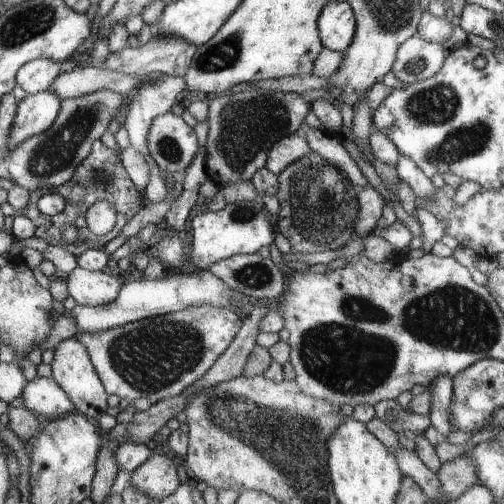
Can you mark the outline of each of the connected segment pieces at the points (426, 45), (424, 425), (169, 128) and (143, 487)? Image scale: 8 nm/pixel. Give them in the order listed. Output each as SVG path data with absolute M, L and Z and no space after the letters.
M418 34L410 37L397 50L397 62L393 64L394 76L408 85L434 76L441 71L448 56L448 50L442 45L426 41Z
M396 399L381 400L375 406L376 418L388 425L396 434L400 432L425 432L431 426L429 416L422 416L404 410Z
M170 111L152 120L148 132L148 152L163 172L172 174L188 168L198 149L194 130L180 116Z
M154 453L154 456L131 472L129 483L161 503L181 486L177 470L179 461L176 457L173 459L173 456L166 458Z

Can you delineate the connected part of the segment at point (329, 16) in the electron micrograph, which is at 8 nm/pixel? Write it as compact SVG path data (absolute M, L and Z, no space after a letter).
M347 1L326 4L317 25L327 49L342 53L356 38L356 14Z

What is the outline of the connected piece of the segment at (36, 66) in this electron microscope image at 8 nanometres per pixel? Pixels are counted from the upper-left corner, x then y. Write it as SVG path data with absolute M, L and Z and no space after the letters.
M45 58L34 59L23 64L16 73L15 81L27 94L45 91L60 76L60 64Z

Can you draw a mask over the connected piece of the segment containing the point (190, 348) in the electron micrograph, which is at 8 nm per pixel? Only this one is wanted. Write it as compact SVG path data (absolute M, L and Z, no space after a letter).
M190 306L156 318L124 324L100 332L80 332L75 337L84 344L90 360L110 394L132 403L150 397L153 403L178 396L202 379L241 330L240 316L229 308Z

